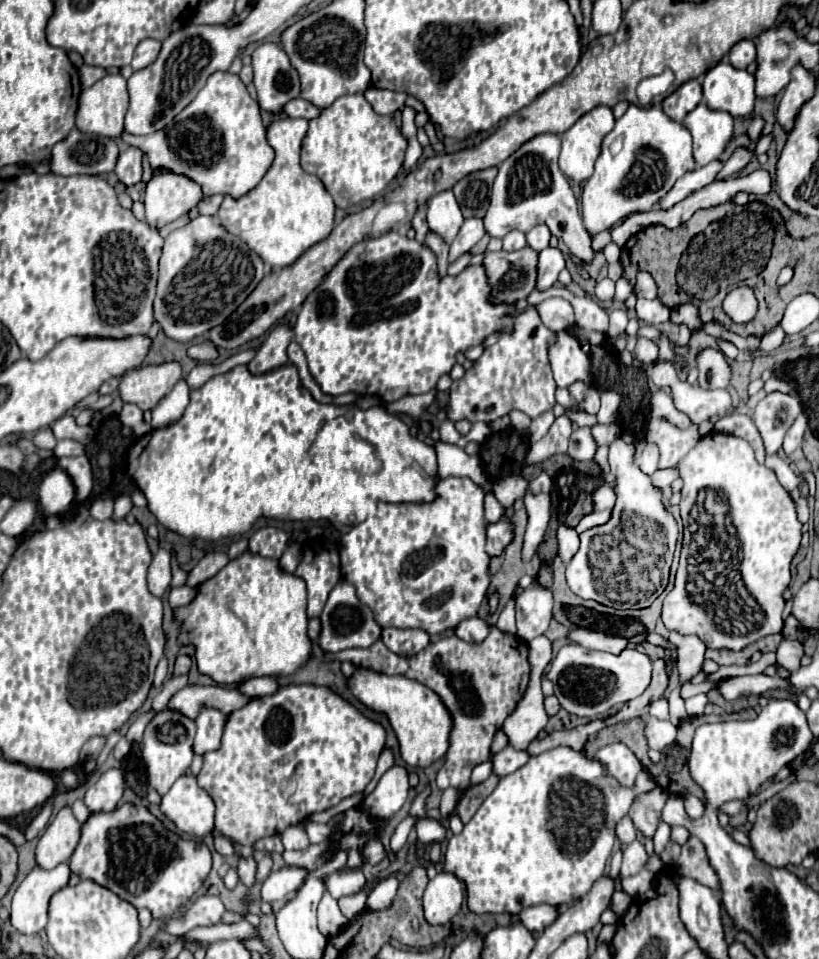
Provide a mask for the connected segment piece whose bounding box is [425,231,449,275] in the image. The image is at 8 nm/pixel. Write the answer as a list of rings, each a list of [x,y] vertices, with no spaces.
[[[433,231],[427,233],[425,243],[427,243],[435,253],[437,253],[441,275],[445,275],[445,273],[447,273],[447,265],[449,265],[449,261],[447,261],[447,255],[449,255],[449,243],[447,243],[441,235],[437,235],[437,233],[433,233]]]

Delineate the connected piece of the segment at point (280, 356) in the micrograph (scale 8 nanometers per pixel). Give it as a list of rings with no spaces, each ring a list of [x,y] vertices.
[[[281,323],[275,329],[271,329],[269,337],[261,345],[261,349],[257,351],[255,359],[249,363],[249,371],[253,375],[259,375],[259,373],[267,373],[275,367],[285,365],[289,361],[287,359],[287,347],[291,341],[293,341],[291,323]]]

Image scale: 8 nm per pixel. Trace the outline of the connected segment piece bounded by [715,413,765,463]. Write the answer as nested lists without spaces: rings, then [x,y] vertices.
[[[733,413],[727,417],[721,417],[719,421],[715,421],[715,431],[723,431],[729,435],[737,435],[745,441],[749,441],[749,445],[755,451],[755,457],[759,463],[765,463],[765,447],[761,441],[761,435],[755,427],[755,423],[751,421],[751,417],[741,415],[741,413]]]

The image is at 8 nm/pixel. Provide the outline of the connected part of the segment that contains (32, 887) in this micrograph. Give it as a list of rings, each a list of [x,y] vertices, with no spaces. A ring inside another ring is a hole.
[[[67,863],[47,871],[35,867],[23,883],[17,887],[11,907],[11,923],[17,931],[33,935],[45,929],[49,919],[49,899],[63,887],[67,887],[71,869]]]

